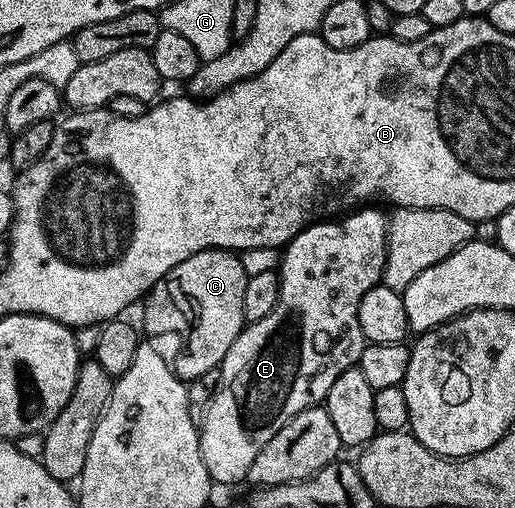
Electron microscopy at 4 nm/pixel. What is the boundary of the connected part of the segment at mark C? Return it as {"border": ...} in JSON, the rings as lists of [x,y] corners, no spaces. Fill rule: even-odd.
{"border":[[[209,248],[200,250],[184,262],[172,266],[164,278],[160,278],[145,297],[146,309],[142,312],[141,327],[170,363],[171,370],[183,380],[189,382],[204,374],[215,371],[221,365],[222,359],[228,354],[232,342],[242,333],[246,324],[244,318],[244,286],[247,274],[242,265],[241,255],[225,248]]]}

